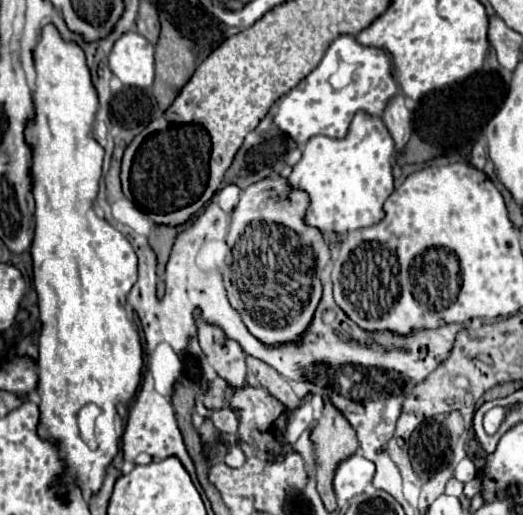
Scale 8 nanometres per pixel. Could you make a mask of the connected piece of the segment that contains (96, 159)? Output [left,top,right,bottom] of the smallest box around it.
[25,26,143,492]

